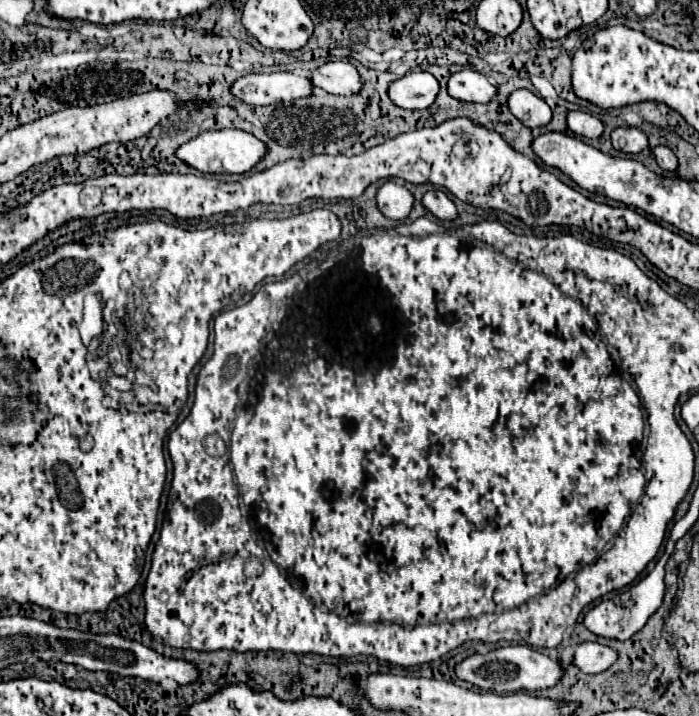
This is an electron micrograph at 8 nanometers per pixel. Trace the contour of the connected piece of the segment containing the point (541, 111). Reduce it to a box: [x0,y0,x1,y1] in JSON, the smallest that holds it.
[508,89,552,127]

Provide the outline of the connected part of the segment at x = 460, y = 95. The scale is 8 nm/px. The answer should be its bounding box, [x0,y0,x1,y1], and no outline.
[448,69,496,103]

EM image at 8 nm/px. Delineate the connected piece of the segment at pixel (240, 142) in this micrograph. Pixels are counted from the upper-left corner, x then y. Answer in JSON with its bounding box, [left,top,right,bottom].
[178,129,268,175]

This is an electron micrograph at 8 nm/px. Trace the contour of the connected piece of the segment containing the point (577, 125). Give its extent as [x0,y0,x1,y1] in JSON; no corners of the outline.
[568,111,604,139]

